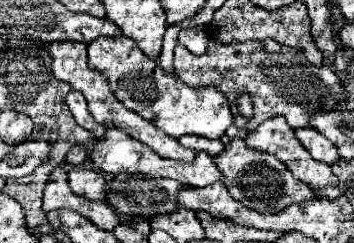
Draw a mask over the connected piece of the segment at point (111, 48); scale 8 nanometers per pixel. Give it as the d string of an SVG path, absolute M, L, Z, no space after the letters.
M102 36L88 44L90 68L104 72L114 90L114 96L132 112L150 120L172 138L196 134L204 138L222 138L234 122L228 98L218 88L192 88L178 76L164 72L154 60L146 60L142 50L128 36Z

